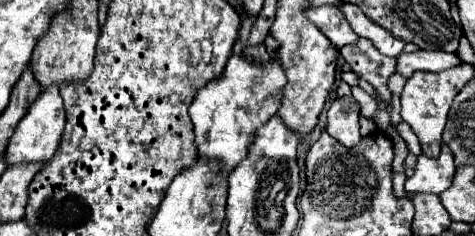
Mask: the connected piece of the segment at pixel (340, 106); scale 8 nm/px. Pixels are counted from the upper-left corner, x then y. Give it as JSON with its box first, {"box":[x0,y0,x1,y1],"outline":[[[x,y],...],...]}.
{"box":[326,96,362,148],"outline":[[[352,96],[336,98],[328,108],[326,132],[346,148],[356,146],[362,140],[358,132],[358,112],[360,112],[360,106]]]}

